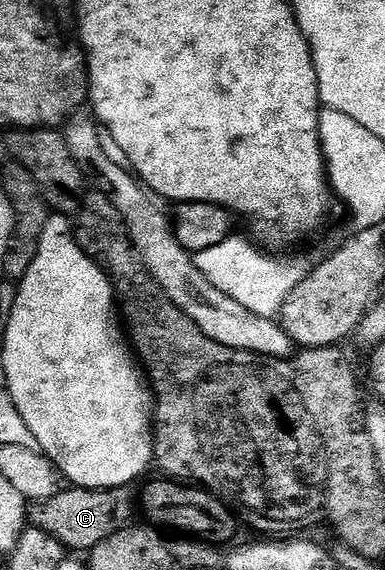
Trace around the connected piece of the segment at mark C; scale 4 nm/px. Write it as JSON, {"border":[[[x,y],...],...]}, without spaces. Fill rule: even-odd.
{"border":[[[84,486],[67,489],[57,489],[54,496],[39,503],[31,511],[30,522],[54,536],[69,551],[90,552],[99,542],[133,521],[134,494],[131,494],[128,486],[115,486],[109,490],[87,490]]]}

